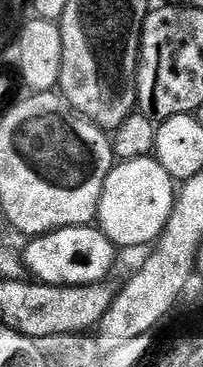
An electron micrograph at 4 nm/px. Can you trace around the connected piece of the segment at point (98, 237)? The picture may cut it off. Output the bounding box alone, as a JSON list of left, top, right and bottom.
[23,225,119,287]

